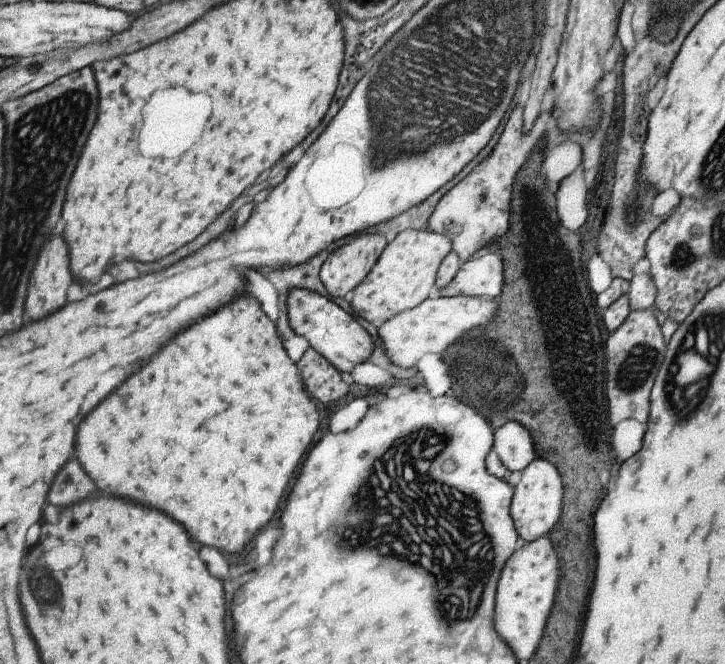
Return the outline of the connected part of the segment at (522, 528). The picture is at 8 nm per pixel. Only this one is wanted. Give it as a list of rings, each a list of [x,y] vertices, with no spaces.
[[[536,457],[524,470],[520,481],[513,486],[509,513],[521,542],[543,537],[556,526],[563,507],[564,485],[558,469],[547,459]]]

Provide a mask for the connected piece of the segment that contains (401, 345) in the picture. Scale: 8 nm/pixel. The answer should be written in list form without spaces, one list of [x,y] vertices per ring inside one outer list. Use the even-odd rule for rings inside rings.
[[[434,294],[418,306],[402,311],[377,327],[386,356],[396,365],[409,369],[414,367],[418,357],[428,354],[441,354],[468,330],[482,326],[492,320],[496,304],[486,297],[467,297],[464,295],[442,297]]]

